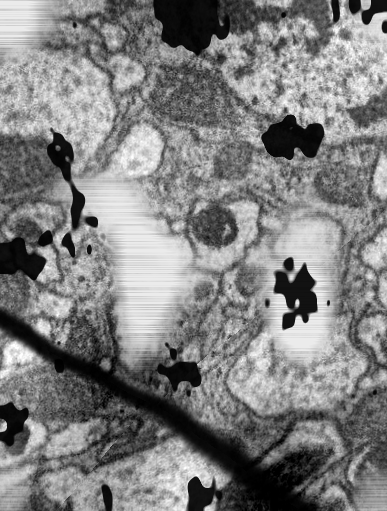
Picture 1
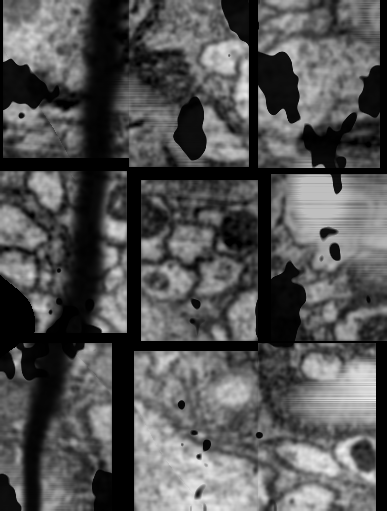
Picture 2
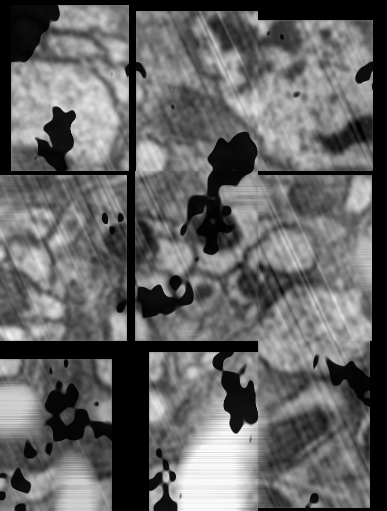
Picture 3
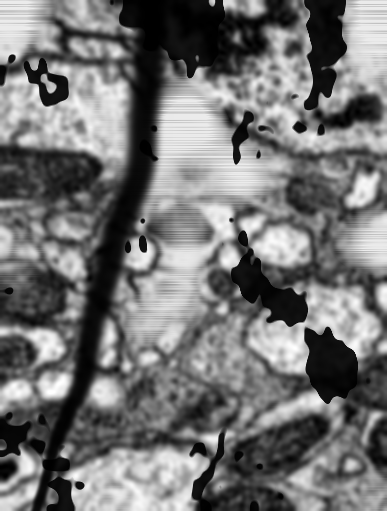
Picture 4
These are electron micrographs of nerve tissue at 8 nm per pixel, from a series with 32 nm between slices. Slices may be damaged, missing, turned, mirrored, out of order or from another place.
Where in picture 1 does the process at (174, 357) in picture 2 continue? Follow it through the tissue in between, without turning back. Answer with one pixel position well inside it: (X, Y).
(190, 354)

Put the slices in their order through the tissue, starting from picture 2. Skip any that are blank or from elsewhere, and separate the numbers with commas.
2, 1, 3, 4

